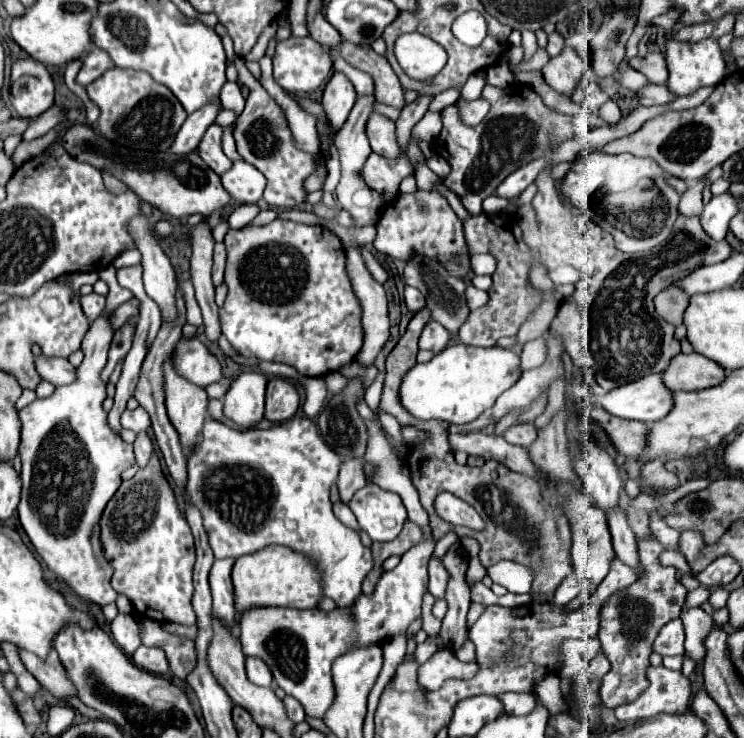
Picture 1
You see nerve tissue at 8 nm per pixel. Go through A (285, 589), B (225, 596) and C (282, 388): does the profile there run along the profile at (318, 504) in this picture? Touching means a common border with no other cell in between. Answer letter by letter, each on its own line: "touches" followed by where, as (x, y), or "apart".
A: touches (294, 551)
B: touches (225, 557)
C: touches (286, 420)

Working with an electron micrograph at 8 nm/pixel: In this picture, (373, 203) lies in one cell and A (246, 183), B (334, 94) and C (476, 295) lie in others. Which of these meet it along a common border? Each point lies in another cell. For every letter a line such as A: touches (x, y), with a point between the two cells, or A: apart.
A: apart
B: touches (348, 115)
C: apart

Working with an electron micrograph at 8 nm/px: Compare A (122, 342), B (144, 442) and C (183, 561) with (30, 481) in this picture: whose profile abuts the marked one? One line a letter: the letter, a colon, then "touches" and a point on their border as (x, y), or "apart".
A: touches (107, 359)
B: touches (134, 454)
C: touches (101, 541)

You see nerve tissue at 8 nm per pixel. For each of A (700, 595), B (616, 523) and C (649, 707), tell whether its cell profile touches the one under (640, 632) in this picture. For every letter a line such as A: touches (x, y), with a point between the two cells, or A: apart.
A: touches (685, 599)
B: touches (639, 560)
C: touches (640, 694)

